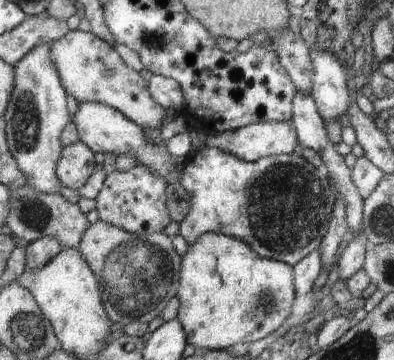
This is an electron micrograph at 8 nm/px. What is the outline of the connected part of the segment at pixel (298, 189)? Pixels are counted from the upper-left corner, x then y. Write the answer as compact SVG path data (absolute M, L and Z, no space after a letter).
M205 147L191 151L185 158L180 184L190 194L190 211L180 222L179 235L192 245L205 233L227 235L244 242L262 259L271 259L294 267L302 258L314 253L324 239L335 206L335 194L325 171L316 169L295 152L273 155L247 162L220 151Z

